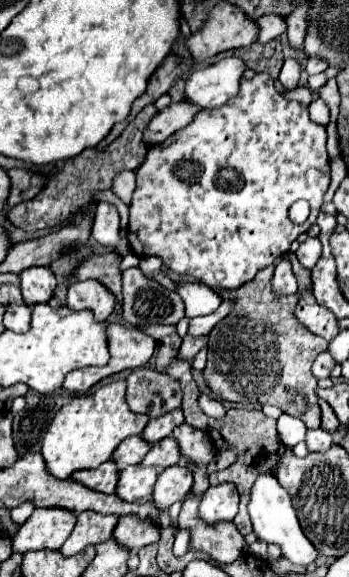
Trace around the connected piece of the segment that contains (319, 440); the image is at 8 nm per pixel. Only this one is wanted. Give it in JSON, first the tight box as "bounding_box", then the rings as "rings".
{"bounding_box":[306,429,332,451],"rings":[[[314,429],[306,431],[306,447],[308,451],[326,451],[332,447],[332,435],[324,429]]]}

